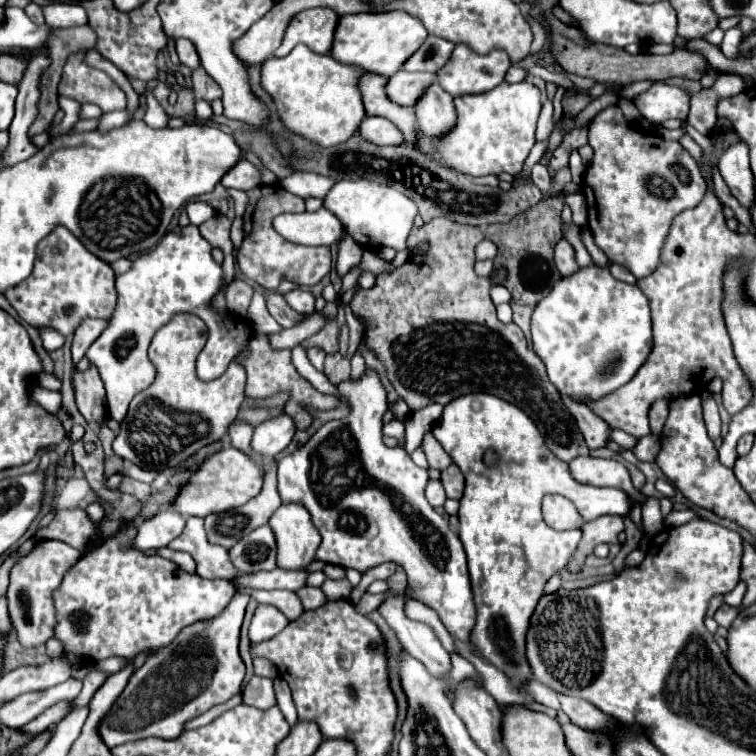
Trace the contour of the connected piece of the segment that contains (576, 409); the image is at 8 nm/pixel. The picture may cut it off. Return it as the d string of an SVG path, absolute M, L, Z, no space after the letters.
M562 396L562 400L564 400L566 408L570 410L570 414L574 416L578 428L582 430L588 448L592 448L592 450L604 448L610 440L610 426L602 418L598 418L588 406L582 406L582 404L574 402L572 398L566 398L566 396Z

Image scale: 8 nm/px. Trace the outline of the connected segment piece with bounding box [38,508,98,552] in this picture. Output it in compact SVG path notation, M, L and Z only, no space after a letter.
M56 508L54 520L46 528L38 530L38 538L60 540L84 552L88 538L96 532L96 526L98 524L92 524L82 508Z

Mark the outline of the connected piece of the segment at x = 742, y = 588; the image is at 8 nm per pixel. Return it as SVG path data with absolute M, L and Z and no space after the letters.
M740 580L734 590L724 595L724 601L731 607L738 608L742 604L742 599L746 592L746 584Z

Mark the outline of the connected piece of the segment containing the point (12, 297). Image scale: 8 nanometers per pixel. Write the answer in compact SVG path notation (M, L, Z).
M56 226L38 244L38 258L34 262L32 274L24 282L20 282L18 286L6 290L6 300L12 304L12 308L18 312L18 316L22 320L26 320L30 326L34 326L34 328L50 326L50 328L56 328L58 332L62 332L64 336L68 336L78 328L78 324L84 318L110 318L112 316L114 306L116 306L114 280L116 280L116 274L110 268L110 264L106 264L104 260L90 254L84 248L84 244L74 234L70 234L68 228Z

